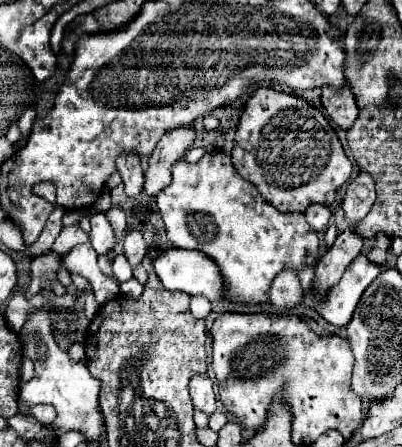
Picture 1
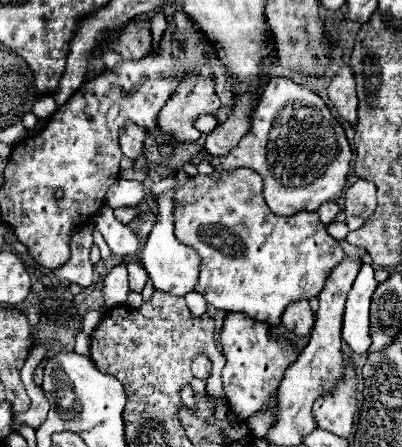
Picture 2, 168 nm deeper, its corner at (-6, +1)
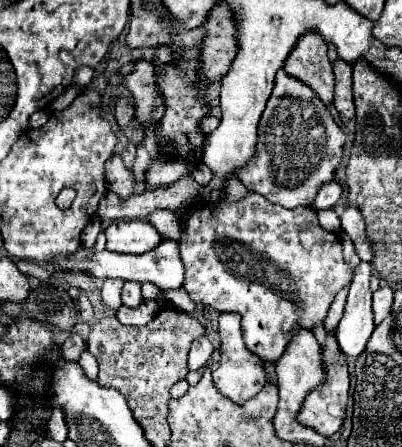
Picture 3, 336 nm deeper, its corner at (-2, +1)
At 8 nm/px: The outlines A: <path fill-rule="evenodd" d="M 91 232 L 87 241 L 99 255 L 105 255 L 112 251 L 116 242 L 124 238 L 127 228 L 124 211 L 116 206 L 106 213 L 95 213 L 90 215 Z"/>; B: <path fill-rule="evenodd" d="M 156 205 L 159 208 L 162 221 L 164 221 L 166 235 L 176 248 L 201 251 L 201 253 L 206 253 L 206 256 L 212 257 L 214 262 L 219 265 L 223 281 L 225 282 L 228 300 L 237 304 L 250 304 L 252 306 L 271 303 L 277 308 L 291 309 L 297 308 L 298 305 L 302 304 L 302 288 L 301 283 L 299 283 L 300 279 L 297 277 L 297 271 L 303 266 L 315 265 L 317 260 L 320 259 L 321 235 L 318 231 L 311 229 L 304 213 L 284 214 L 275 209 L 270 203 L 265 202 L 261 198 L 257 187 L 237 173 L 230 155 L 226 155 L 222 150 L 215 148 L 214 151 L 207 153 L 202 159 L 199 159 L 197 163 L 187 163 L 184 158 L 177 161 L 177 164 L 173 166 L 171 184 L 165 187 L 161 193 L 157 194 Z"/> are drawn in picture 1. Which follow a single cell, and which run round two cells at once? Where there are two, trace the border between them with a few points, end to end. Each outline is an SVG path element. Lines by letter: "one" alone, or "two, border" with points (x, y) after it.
A: two, border (106, 213), (105, 215), (112, 227), (113, 236), (116, 241)
B: two, border (296, 272), (292, 268), (285, 267), (272, 279), (267, 293), (269, 302)

